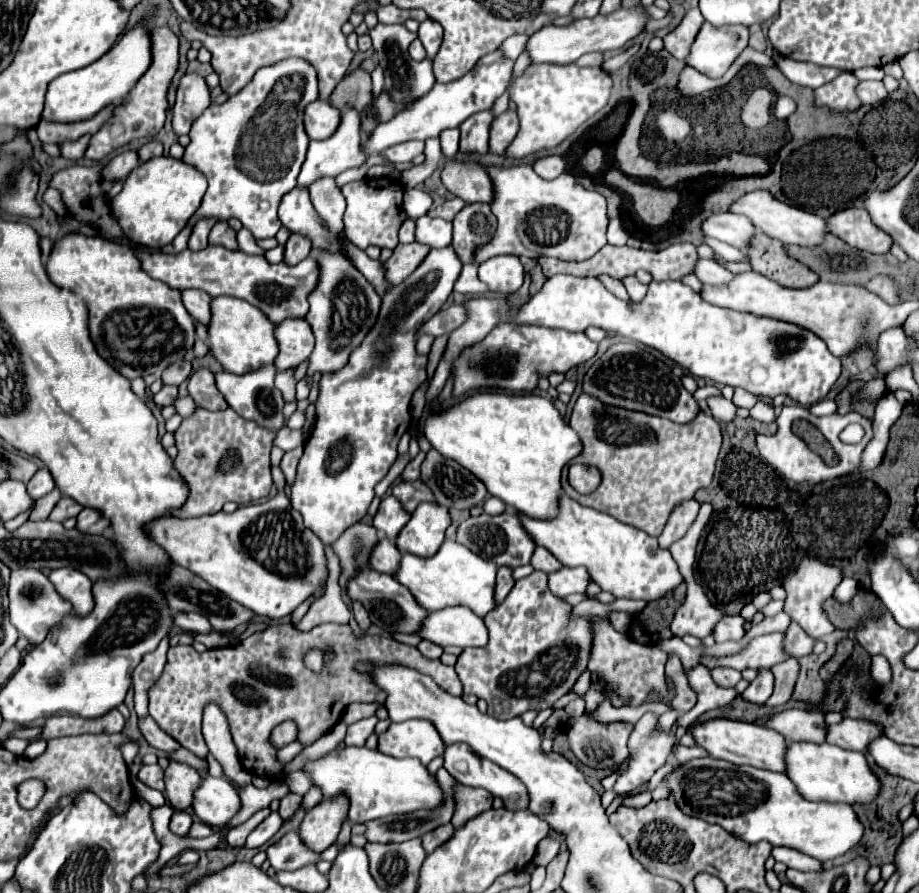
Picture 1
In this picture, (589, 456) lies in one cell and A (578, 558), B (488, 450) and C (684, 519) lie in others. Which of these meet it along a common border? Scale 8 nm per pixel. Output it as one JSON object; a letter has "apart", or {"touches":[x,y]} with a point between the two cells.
{"A":{"touches":[609,515]},"B":{"touches":[574,457]},"C":{"touches":[672,514]}}

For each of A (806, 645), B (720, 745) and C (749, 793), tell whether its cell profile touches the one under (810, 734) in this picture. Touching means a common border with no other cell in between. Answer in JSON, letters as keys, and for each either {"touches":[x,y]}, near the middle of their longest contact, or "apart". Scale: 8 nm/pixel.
{"A":"apart","B":{"touches":[777,732]},"C":"apart"}

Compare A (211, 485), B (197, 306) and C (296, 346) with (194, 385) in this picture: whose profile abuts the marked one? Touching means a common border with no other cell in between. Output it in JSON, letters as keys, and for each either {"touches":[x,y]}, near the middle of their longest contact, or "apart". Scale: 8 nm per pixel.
{"A":{"touches":[209,408]},"B":"apart","C":"apart"}

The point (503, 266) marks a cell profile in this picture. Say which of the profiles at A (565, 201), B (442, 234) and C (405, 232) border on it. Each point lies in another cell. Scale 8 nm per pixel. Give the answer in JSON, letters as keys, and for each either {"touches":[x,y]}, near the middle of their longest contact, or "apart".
{"A":{"touches":[498,255]},"B":"apart","C":"apart"}

